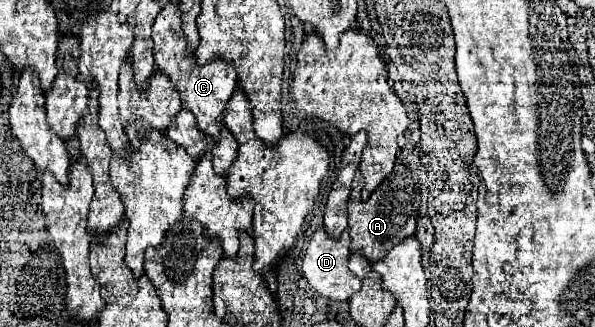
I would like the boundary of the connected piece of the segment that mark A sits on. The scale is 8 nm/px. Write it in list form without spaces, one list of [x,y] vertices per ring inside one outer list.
[[[396,163],[394,171],[374,189],[374,193],[362,201],[360,191],[364,179],[358,170],[352,182],[352,195],[348,203],[348,231],[350,231],[350,251],[362,251],[370,263],[380,261],[396,243],[416,233],[416,220],[420,207],[418,175],[414,175],[406,165]]]

